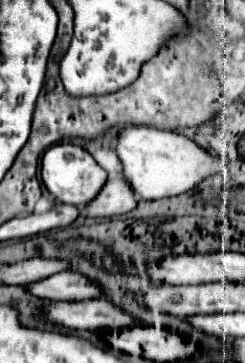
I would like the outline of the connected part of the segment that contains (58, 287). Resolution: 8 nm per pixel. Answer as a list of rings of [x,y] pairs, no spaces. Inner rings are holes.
[[[72,271],[56,273],[48,279],[40,279],[36,283],[24,285],[24,289],[38,297],[48,301],[66,301],[66,299],[96,299],[100,297],[100,291],[82,275]]]

